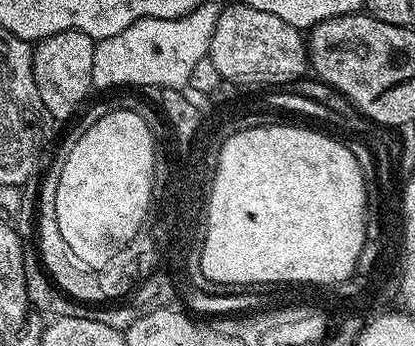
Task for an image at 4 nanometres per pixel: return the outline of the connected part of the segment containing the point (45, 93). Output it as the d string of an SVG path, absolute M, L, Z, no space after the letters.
M80 31L53 33L53 37L45 37L34 44L33 77L37 81L37 93L41 93L43 110L50 118L52 115L55 119L70 120L84 106L83 98L93 91L95 45L96 40Z

